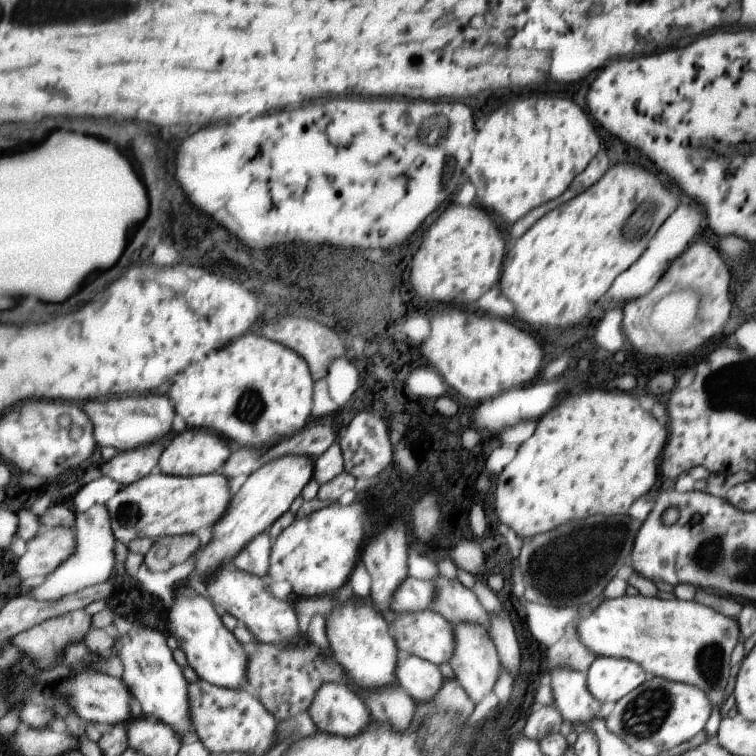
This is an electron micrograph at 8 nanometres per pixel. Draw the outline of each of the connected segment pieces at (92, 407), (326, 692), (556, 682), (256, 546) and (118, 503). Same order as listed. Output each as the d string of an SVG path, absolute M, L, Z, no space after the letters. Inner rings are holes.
M129 396L127 398L115 398L115 400L97 400L87 402L85 410L89 418L92 418L95 426L95 438L102 446L113 446L117 451L135 450L136 448L153 444L153 442L165 443L173 436L175 428L175 404L167 396Z
M325 684L315 692L313 706L309 706L307 713L315 726L319 724L321 732L353 738L372 720L363 704L363 700L344 684Z
M561 663L552 665L548 675L552 704L560 711L562 720L586 725L591 718L600 718L600 704L587 690L585 671Z
M257 534L241 554L233 558L231 564L245 572L263 577L269 566L269 548L271 548L271 540L268 534Z
M220 471L199 476L169 476L159 472L150 474L132 485L126 485L123 490L106 502L107 509L112 518L112 529L116 535L116 540L121 543L131 544L137 538L150 538L157 540L165 536L177 536L187 534L197 534L204 528L215 528L221 518L229 512L233 497L229 488L229 478Z

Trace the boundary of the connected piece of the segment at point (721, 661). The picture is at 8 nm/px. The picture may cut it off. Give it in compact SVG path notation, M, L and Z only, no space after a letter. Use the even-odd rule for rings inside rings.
M645 595L618 596L617 598L604 599L604 601L577 622L577 634L581 642L585 644L597 657L627 658L636 662L644 669L647 676L658 676L669 679L671 682L680 682L696 686L705 694L711 696L712 714L705 725L707 736L716 736L719 726L719 714L717 706L723 702L724 689L729 680L729 654L737 644L737 622L733 618L727 618L720 611L703 604L681 599L663 600L657 597Z

